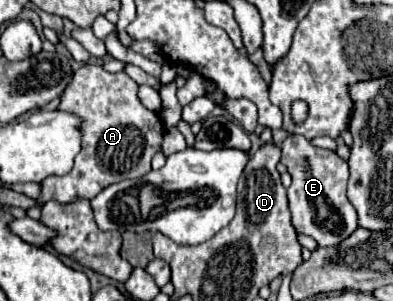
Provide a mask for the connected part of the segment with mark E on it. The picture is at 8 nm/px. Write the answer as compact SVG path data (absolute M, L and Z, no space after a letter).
M289 135L281 145L281 163L293 177L289 195L291 221L297 233L313 237L321 247L337 247L359 227L355 207L345 197L345 187L349 179L347 161L343 161L335 151L313 147L303 135Z

